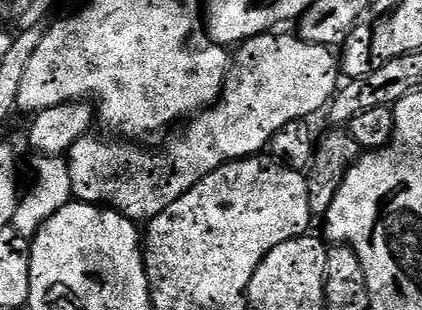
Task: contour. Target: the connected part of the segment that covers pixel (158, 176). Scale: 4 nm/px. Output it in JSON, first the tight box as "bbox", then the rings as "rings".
{"bbox":[67,32,339,224],"rings":[[[285,32],[260,34],[240,43],[232,55],[220,98],[208,110],[196,115],[186,125],[190,126],[182,134],[175,135],[162,150],[140,150],[137,147],[140,145],[126,144],[124,141],[105,143],[94,136],[80,138],[67,155],[67,173],[73,198],[112,208],[132,222],[148,224],[155,216],[171,208],[171,204],[175,204],[175,200],[179,200],[179,196],[186,194],[196,182],[203,180],[203,176],[215,172],[215,168],[238,158],[260,155],[268,147],[271,136],[275,136],[283,124],[312,119],[312,114],[320,110],[322,113],[339,89],[339,62],[333,59],[334,51],[328,46],[305,42],[300,36],[293,35],[292,38],[289,34],[281,33]]]}

